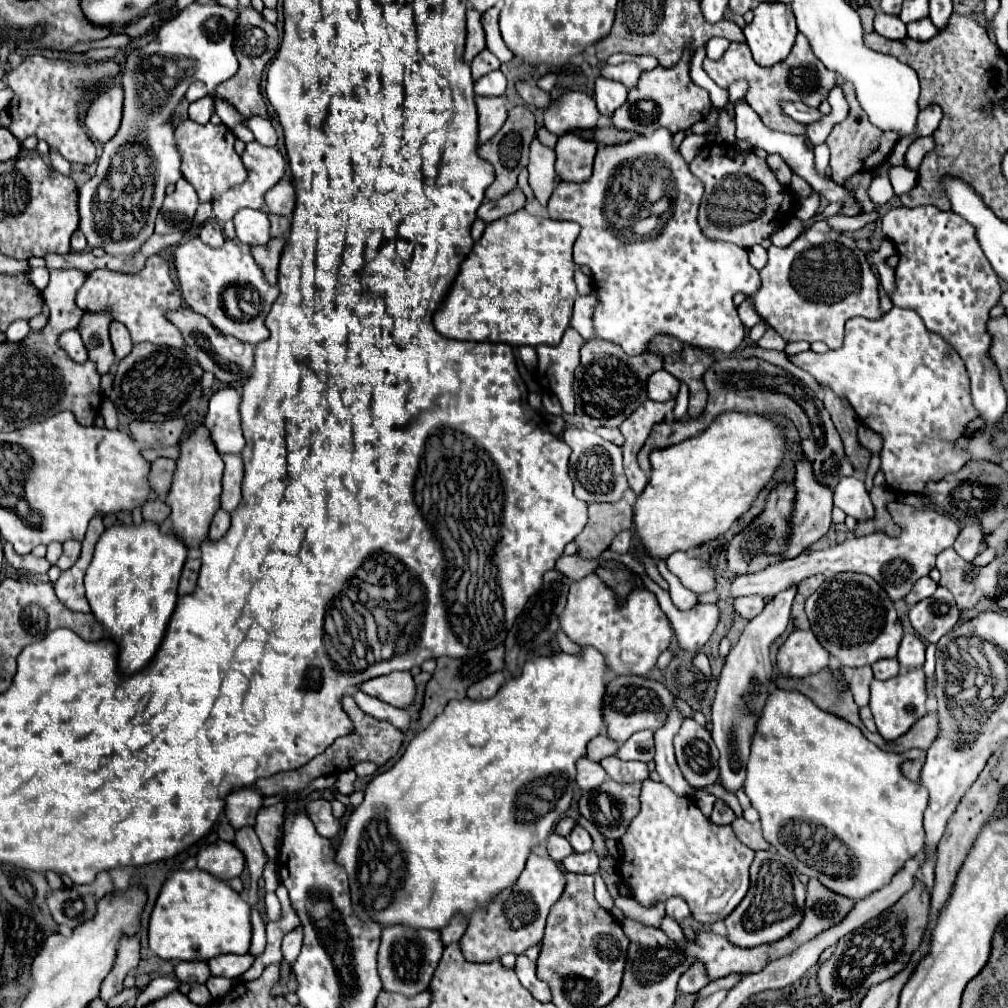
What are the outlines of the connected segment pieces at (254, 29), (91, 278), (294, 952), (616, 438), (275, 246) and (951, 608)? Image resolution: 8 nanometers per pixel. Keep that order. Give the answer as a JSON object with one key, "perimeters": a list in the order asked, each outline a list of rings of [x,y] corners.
{"perimeters":[[[[245,7],[239,11],[237,35],[233,41],[233,53],[239,61],[239,71],[231,79],[223,81],[215,89],[215,95],[225,99],[227,103],[231,103],[245,119],[249,119],[253,115],[267,117],[267,105],[265,105],[263,95],[259,91],[259,85],[261,85],[265,65],[273,59],[277,45],[279,45],[279,33],[277,33],[275,25],[265,21],[265,17],[261,13],[257,13],[253,7]]],[[[153,255],[145,261],[145,267],[139,273],[117,273],[109,269],[95,269],[87,275],[85,287],[77,291],[75,303],[83,311],[109,311],[115,321],[123,323],[133,343],[149,341],[157,345],[181,347],[185,349],[185,341],[173,323],[165,319],[165,311],[181,307],[181,293],[169,275],[169,263],[159,255]]],[[[297,927],[289,935],[285,935],[283,949],[281,949],[283,951],[283,961],[287,961],[289,965],[293,965],[297,961],[299,951],[301,951],[301,943],[303,943],[303,931],[301,931],[301,927]]],[[[599,427],[599,429],[597,429],[597,435],[603,437],[603,439],[607,439],[607,441],[611,441],[611,443],[615,443],[615,445],[621,445],[621,443],[623,443],[623,435],[621,435],[619,429]]],[[[271,239],[265,247],[251,247],[253,257],[257,259],[257,265],[265,271],[265,279],[269,285],[277,285],[277,267],[283,245],[285,239]]],[[[937,587],[931,597],[911,607],[909,621],[923,639],[927,639],[929,643],[937,643],[959,621],[959,609],[953,595],[947,589]]]]}

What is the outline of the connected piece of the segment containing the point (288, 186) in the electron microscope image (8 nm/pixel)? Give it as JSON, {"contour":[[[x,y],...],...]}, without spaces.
{"contour":[[[281,179],[275,187],[265,193],[265,203],[271,213],[291,217],[295,209],[295,187],[291,179]]]}

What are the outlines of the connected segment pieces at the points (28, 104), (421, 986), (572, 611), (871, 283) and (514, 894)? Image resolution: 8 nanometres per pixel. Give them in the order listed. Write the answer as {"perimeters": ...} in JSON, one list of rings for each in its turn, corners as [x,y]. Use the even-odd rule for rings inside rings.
{"perimeters":[[[[41,55],[25,57],[23,63],[7,73],[7,85],[15,91],[13,97],[13,111],[9,103],[11,125],[9,131],[23,141],[29,135],[37,135],[39,139],[47,141],[55,147],[69,163],[91,165],[95,163],[95,145],[89,135],[79,127],[77,121],[77,103],[87,87],[91,87],[99,79],[111,79],[119,75],[121,67],[113,61],[101,63],[71,63],[61,59],[45,59]],[[13,127],[13,129],[11,129]]],[[[405,925],[383,927],[383,939],[379,947],[379,975],[383,989],[389,993],[401,993],[413,997],[429,987],[429,981],[437,969],[443,953],[441,935],[435,929],[413,929]]],[[[593,573],[571,583],[559,625],[573,643],[581,647],[591,645],[601,651],[609,669],[619,675],[647,675],[655,667],[657,657],[671,645],[673,637],[673,629],[651,591],[637,591],[637,595],[629,595],[625,607],[617,607],[609,589],[601,579],[593,579]]],[[[813,223],[801,237],[797,237],[789,247],[781,249],[771,245],[769,261],[759,271],[761,273],[761,289],[753,295],[755,309],[763,317],[767,325],[771,325],[785,341],[823,341],[829,349],[839,349],[843,345],[845,323],[853,317],[877,319],[879,311],[879,293],[877,293],[877,277],[873,275],[871,263],[857,249],[855,239],[847,233],[839,233],[831,229],[827,223]]],[[[531,853],[515,885],[511,889],[501,891],[483,909],[473,911],[473,915],[469,917],[469,927],[461,937],[463,955],[469,961],[483,963],[495,957],[503,957],[505,953],[521,955],[525,953],[525,949],[541,943],[547,913],[563,895],[563,889],[565,889],[565,873],[557,867],[557,863],[549,857],[539,857]]]]}

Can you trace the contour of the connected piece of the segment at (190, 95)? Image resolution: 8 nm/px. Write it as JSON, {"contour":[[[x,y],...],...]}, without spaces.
{"contour":[[[195,81],[195,83],[191,83],[189,85],[189,89],[187,89],[187,101],[189,103],[193,103],[193,101],[197,101],[197,99],[201,99],[201,97],[205,97],[207,95],[207,87],[201,83],[201,81]]]}

